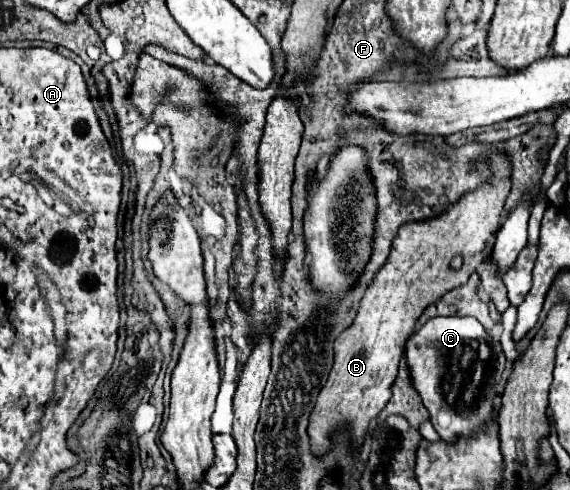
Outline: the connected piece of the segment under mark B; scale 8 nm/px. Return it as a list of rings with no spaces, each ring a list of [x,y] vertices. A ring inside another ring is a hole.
[[[506,151],[486,153],[482,155],[482,159],[490,163],[490,171],[492,171],[492,177],[486,183],[478,185],[474,191],[468,191],[462,199],[458,199],[458,203],[452,203],[450,211],[446,211],[444,215],[438,215],[434,219],[424,219],[424,221],[410,221],[400,227],[398,235],[394,237],[392,251],[386,259],[386,265],[380,267],[380,271],[374,275],[372,283],[368,285],[360,301],[360,309],[354,323],[334,341],[334,351],[336,351],[334,365],[332,365],[326,385],[322,387],[318,395],[318,401],[308,421],[310,447],[316,457],[324,457],[330,451],[332,433],[336,427],[348,427],[352,447],[354,449],[362,447],[370,419],[374,419],[390,399],[390,387],[396,379],[398,363],[402,359],[402,345],[406,343],[410,333],[414,333],[418,315],[422,315],[422,311],[430,303],[436,303],[446,291],[464,285],[470,279],[470,275],[478,271],[478,267],[486,259],[490,259],[492,249],[494,249],[490,247],[490,235],[496,235],[500,227],[502,205],[506,203],[506,195],[510,193],[510,159],[506,157]],[[454,255],[464,257],[464,265],[460,271],[450,269],[450,261]]]

